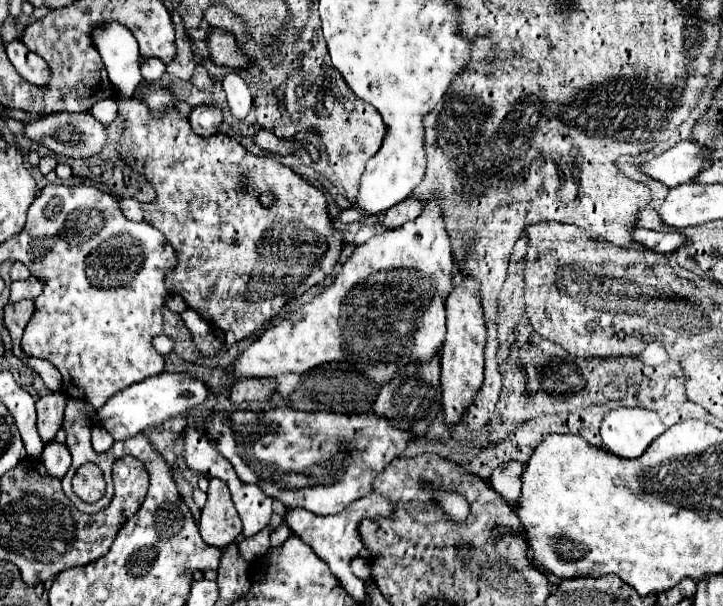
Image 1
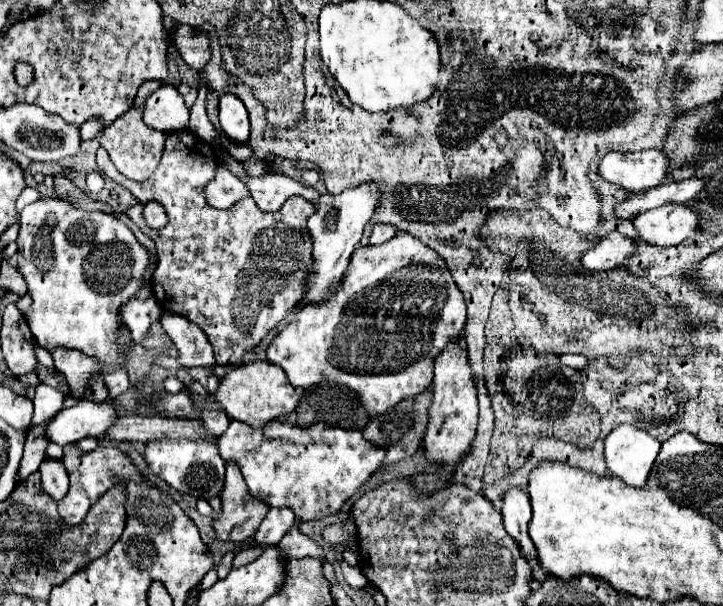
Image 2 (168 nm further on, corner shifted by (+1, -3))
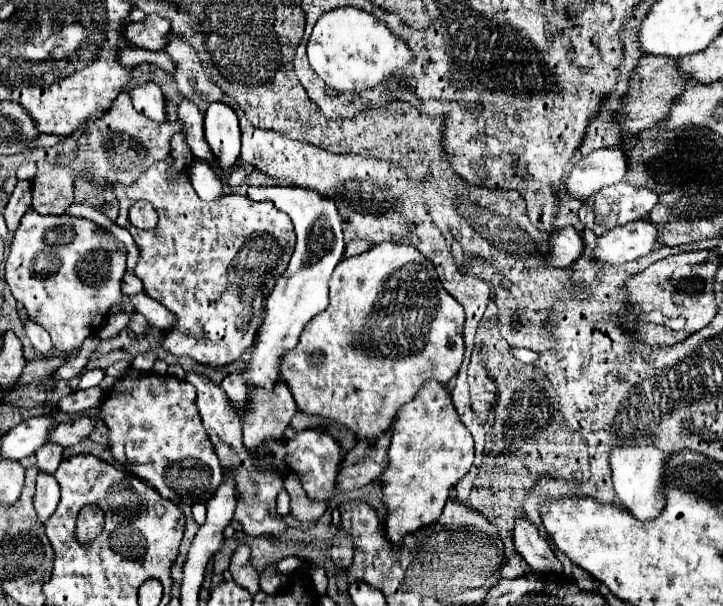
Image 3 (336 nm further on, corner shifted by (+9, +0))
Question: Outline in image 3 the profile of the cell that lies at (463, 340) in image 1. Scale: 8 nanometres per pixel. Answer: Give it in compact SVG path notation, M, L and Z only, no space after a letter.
M428 380L414 400L396 412L388 466L378 478L382 484L382 504L388 512L384 518L384 532L392 546L400 548L406 534L434 524L440 518L446 500L450 498L450 488L466 476L472 460L474 440L464 424L460 424L448 390L440 388L436 380Z

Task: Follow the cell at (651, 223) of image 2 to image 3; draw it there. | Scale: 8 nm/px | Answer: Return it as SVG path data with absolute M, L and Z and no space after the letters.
M636 220L598 236L590 258L598 264L624 264L652 252L656 246L656 228L648 220Z

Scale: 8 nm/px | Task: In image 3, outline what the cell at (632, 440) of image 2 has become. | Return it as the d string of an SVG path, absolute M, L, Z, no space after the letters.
M622 446L614 448L610 456L612 482L618 504L622 504L636 520L656 520L666 504L664 498L664 466L668 456L656 446Z

